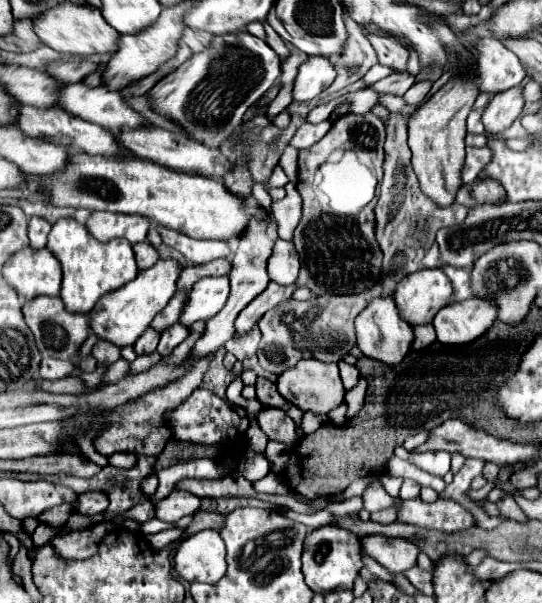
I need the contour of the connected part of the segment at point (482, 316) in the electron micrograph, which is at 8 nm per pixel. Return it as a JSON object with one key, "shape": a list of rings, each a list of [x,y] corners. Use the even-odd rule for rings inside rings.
{"shape":[[[468,298],[464,302],[450,302],[432,320],[438,342],[466,344],[476,340],[496,320],[496,306],[482,302],[482,298]]]}

